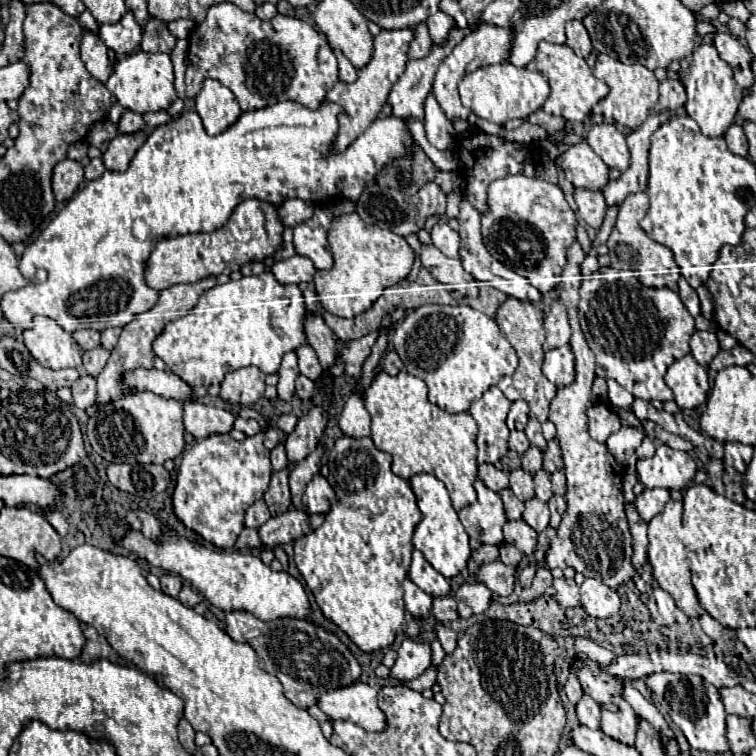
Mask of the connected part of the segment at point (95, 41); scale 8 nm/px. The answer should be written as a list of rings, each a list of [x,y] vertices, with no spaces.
[[[87,31],[83,33],[83,41],[81,41],[81,59],[87,71],[101,83],[105,83],[113,73],[113,61],[109,61],[105,43],[97,35]]]

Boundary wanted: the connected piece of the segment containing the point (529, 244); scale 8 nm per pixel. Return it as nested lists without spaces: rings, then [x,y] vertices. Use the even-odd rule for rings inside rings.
[[[511,175],[489,185],[489,213],[481,215],[483,241],[497,261],[527,277],[541,293],[559,285],[567,251],[577,241],[575,229],[577,217],[559,185],[525,175]]]

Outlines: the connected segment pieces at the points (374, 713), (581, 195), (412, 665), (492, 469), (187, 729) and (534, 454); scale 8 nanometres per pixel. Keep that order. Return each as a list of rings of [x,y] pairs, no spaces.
[[[361,681],[323,693],[319,699],[319,709],[333,721],[351,721],[365,731],[383,731],[387,727],[385,713],[377,705],[377,691]]]
[[[577,189],[575,191],[575,201],[579,205],[579,217],[593,229],[599,229],[603,219],[605,219],[605,211],[607,211],[607,203],[601,191],[589,191],[589,189]]]
[[[405,639],[397,655],[389,677],[401,683],[417,679],[431,665],[431,647],[417,639]]]
[[[483,463],[479,465],[479,479],[493,491],[503,491],[509,487],[509,475],[505,475],[503,471],[499,471],[495,465]]]
[[[185,717],[179,721],[179,741],[181,741],[181,745],[183,745],[189,753],[193,753],[193,751],[197,749],[197,745],[195,745],[195,731],[193,731],[191,723],[189,723]]]
[[[529,447],[523,455],[521,455],[521,461],[523,461],[523,469],[531,475],[535,475],[541,465],[543,465],[543,453],[537,449],[537,447]]]

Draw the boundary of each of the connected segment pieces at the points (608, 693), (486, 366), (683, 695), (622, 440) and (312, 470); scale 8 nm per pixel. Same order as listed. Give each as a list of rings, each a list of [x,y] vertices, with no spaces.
[[[575,657],[571,661],[571,667],[575,669],[575,675],[583,687],[583,693],[587,693],[597,705],[617,711],[619,707],[613,703],[615,695],[623,695],[625,679],[615,677],[611,673],[605,673],[603,667],[597,661]]]
[[[423,305],[423,307],[419,307],[419,309],[411,311],[411,313],[395,327],[395,331],[393,331],[393,347],[395,347],[397,355],[401,357],[401,361],[403,361],[405,369],[407,369],[407,373],[409,373],[409,375],[415,375],[415,377],[419,377],[419,379],[423,379],[423,381],[427,383],[427,387],[429,387],[429,401],[435,403],[435,405],[439,405],[439,407],[441,407],[443,411],[447,411],[447,413],[463,413],[463,411],[469,411],[469,407],[471,407],[473,401],[477,401],[489,387],[497,385],[501,377],[513,375],[513,371],[517,369],[517,353],[515,353],[515,349],[511,347],[511,343],[501,335],[497,323],[495,323],[491,317],[487,317],[485,313],[481,313],[481,311],[477,311],[477,309],[469,307],[469,305]]]
[[[651,673],[645,677],[647,689],[655,695],[657,701],[667,703],[669,717],[685,733],[689,745],[699,751],[727,751],[725,743],[725,713],[723,703],[719,701],[719,691],[713,685],[707,685],[701,677],[683,677],[677,673]]]
[[[621,427],[607,439],[607,449],[617,459],[617,463],[631,467],[635,463],[635,449],[641,445],[645,433],[635,427]]]
[[[323,447],[313,449],[313,453],[309,457],[305,457],[303,461],[299,461],[299,465],[295,465],[293,471],[289,473],[289,487],[291,487],[291,497],[293,497],[295,509],[301,509],[301,495],[303,495],[307,483],[319,471],[321,455],[323,455]]]

